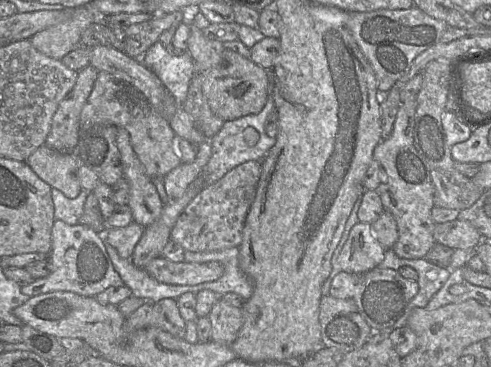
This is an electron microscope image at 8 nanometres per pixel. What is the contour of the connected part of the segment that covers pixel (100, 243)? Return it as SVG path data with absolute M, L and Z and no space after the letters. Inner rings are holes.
M55 219L49 259L52 264L51 273L21 287L24 295L34 297L53 291L69 291L81 296L95 297L110 286L125 285L107 253L103 236L88 226L69 225Z

